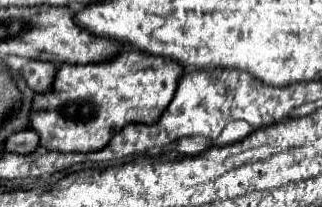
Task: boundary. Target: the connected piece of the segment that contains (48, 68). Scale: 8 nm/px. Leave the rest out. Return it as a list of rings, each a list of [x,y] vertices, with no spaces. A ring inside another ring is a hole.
[[[29,61],[25,67],[19,69],[21,77],[25,79],[27,87],[35,93],[45,93],[51,89],[51,81],[55,81],[57,67],[53,63],[43,63],[43,61]]]

